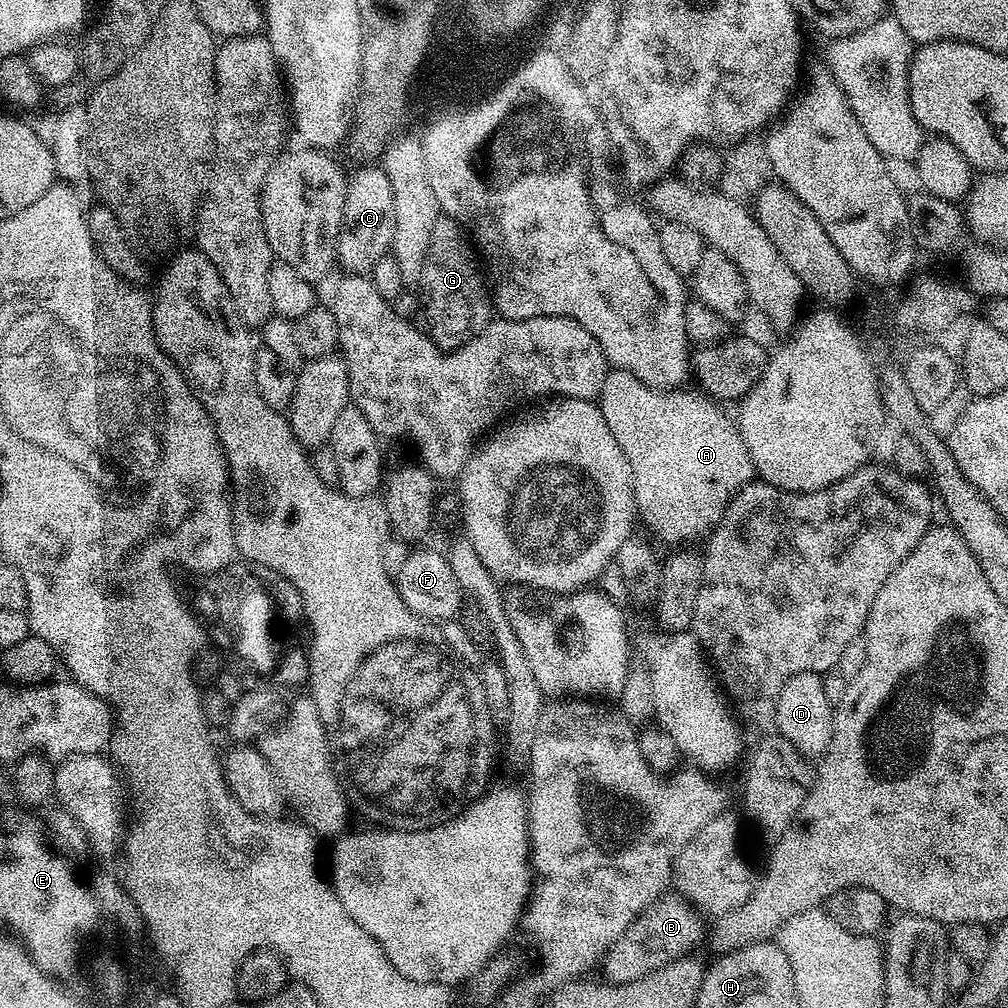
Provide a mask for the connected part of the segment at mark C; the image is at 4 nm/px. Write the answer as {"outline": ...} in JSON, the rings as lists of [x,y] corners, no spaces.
{"outline":[[[383,167],[364,168],[357,174],[348,184],[348,193],[342,202],[343,224],[340,228],[340,234],[336,240],[336,259],[339,267],[344,267],[343,271],[348,274],[368,274],[371,273],[374,262],[378,262],[378,258],[389,255],[392,246],[392,235],[394,234],[394,190],[390,190],[390,178],[385,174]]]}

